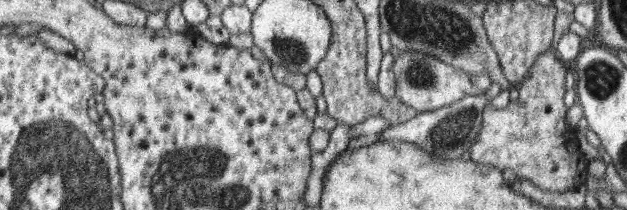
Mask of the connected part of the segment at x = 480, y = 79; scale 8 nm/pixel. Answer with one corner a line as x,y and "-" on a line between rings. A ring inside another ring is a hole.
413,50
402,51
395,59
392,68
396,73
396,99
404,107
411,107
417,113
436,111
439,107
447,107
468,96
483,95
487,88
493,83
492,75
472,74
465,72
463,68
445,64
443,60
437,60
429,54
413,52

